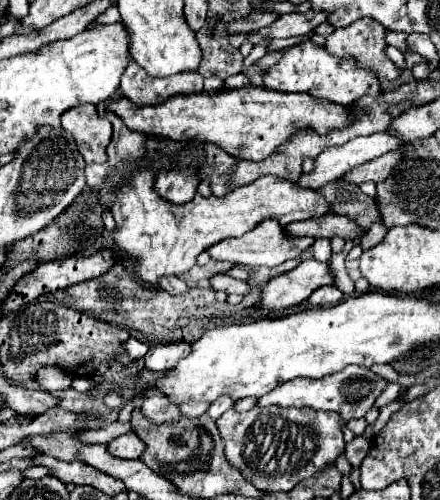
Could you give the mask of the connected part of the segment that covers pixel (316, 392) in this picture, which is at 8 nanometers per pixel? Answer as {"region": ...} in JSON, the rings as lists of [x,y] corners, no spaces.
{"region":[[[350,365],[342,369],[340,373],[326,375],[322,379],[294,379],[286,385],[280,385],[274,389],[274,393],[268,393],[258,399],[258,405],[280,405],[280,407],[310,407],[310,409],[326,409],[336,411],[344,423],[348,423],[354,417],[364,417],[366,411],[372,407],[376,395],[376,373],[368,367]]]}

